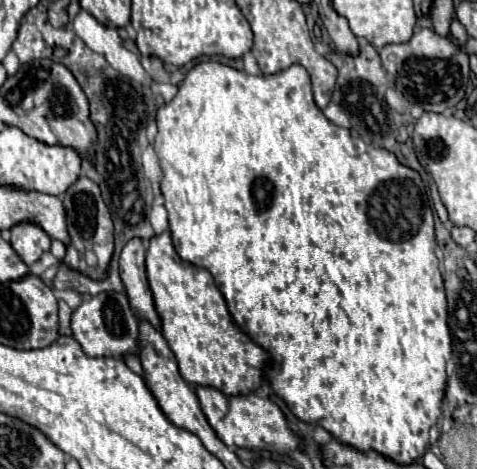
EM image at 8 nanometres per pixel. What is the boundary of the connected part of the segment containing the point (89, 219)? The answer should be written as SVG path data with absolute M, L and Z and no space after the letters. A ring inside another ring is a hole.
M80 176L64 192L62 204L64 204L64 210L66 210L66 224L68 224L68 234L70 234L70 244L66 246L64 262L68 266L88 274L90 278L104 278L106 272L108 272L108 262L112 258L112 250L114 250L114 228L112 228L112 218L110 218L110 212L108 212L104 200L102 200L98 184L92 182L90 178L86 178L86 176ZM88 246L94 250L94 254L98 258L96 268L90 268L86 264L84 252L86 252Z

